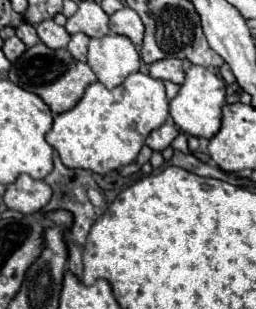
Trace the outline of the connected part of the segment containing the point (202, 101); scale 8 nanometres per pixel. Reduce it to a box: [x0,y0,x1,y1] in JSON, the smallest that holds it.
[170,65,226,139]

